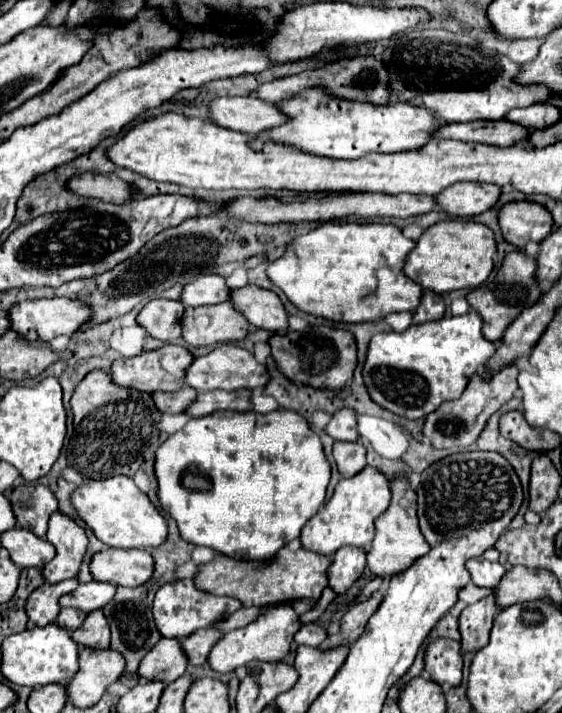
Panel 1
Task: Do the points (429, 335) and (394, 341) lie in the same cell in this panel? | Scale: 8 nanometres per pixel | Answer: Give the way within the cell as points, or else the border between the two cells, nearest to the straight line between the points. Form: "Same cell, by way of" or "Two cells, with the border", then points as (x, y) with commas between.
Same cell, by way of (412, 347)

